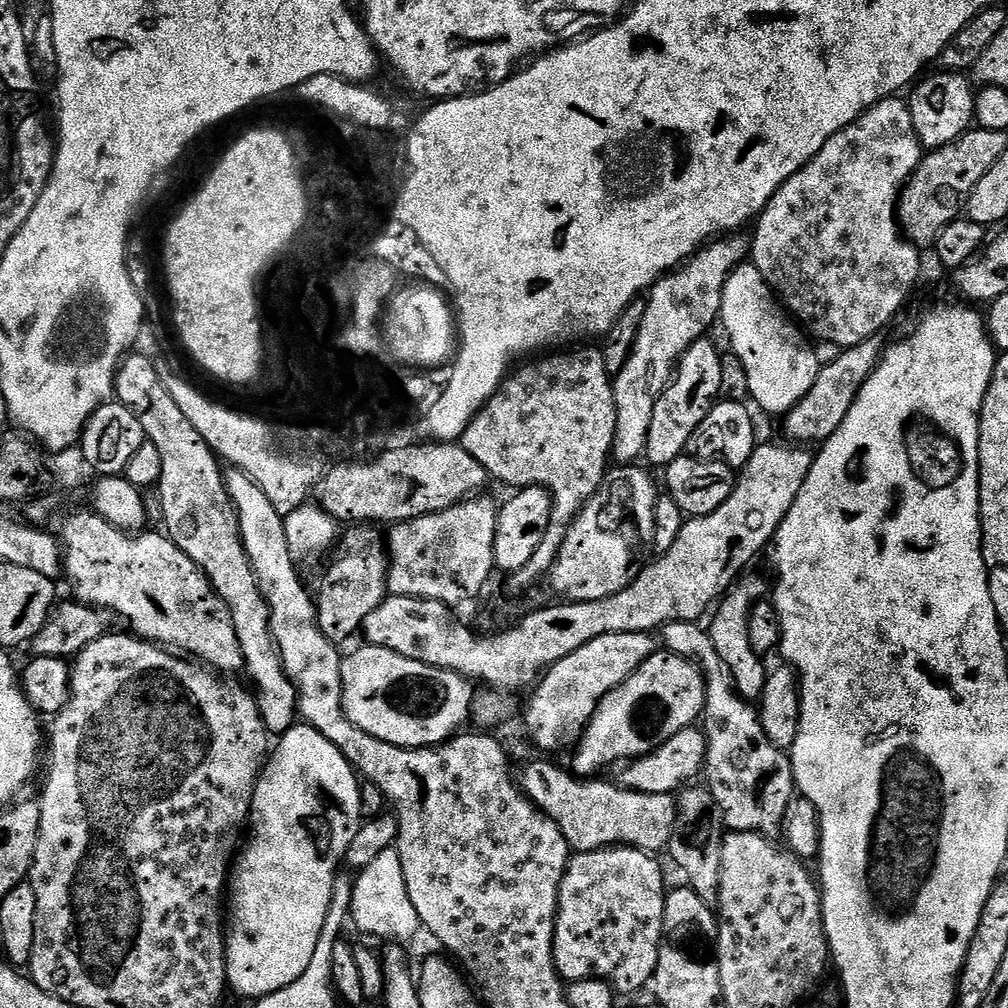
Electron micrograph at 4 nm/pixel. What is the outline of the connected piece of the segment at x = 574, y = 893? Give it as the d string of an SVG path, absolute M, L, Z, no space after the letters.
M617 846L614 848L599 848L593 852L577 852L569 859L568 869L562 878L560 897L558 898L558 914L556 915L556 930L554 932L554 962L557 970L560 971L560 978L565 982L573 980L604 980L612 985L613 989L621 997L632 996L649 987L652 983L652 975L656 972L658 958L660 957L660 946L665 939L664 931L664 872L655 855L650 852L643 852L637 848L625 848Z

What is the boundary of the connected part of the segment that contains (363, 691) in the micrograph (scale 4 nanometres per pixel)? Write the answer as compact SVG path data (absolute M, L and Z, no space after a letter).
M363 646L357 652L343 657L342 686L344 687L344 712L366 734L399 748L431 748L445 743L457 735L458 730L470 720L474 688L465 677L449 668L435 668L414 662L389 648Z

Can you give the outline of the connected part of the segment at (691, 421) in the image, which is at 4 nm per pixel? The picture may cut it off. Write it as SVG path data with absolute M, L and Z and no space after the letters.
M708 338L695 340L684 351L672 381L654 406L654 418L650 418L650 434L644 447L644 456L652 464L666 466L685 455L694 430L698 430L702 418L706 418L713 404L717 403L722 383L722 352L710 341Z

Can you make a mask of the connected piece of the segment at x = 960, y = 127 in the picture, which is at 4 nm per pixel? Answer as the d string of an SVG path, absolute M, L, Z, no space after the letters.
M940 70L937 73L937 76L925 75L911 89L912 96L910 95L908 100L908 109L914 118L914 130L918 130L920 143L928 150L953 144L962 133L973 127L976 118L976 92L974 87L972 88L973 81L968 81L968 76L959 71Z

